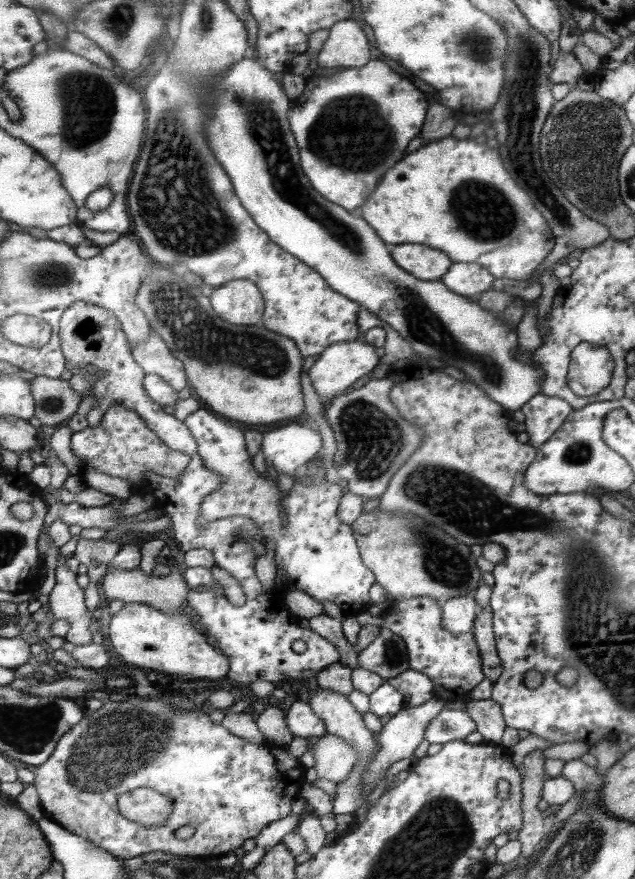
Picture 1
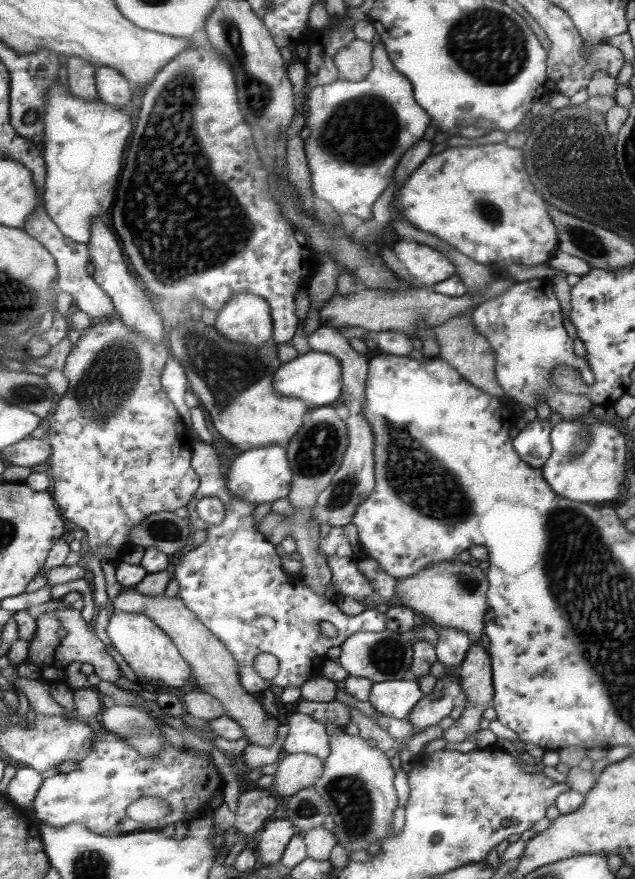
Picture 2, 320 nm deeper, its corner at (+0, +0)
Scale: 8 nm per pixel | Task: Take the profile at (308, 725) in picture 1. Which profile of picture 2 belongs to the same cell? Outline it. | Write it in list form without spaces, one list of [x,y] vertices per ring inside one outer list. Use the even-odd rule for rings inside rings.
[[[293,714],[287,724],[287,735],[280,746],[286,754],[304,752],[321,761],[329,756],[328,735],[323,724],[306,714]]]

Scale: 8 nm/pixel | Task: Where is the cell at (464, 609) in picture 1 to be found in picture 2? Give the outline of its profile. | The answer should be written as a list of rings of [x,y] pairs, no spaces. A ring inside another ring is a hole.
[[[438,628],[438,642],[434,644],[436,660],[439,661],[447,675],[451,675],[454,666],[459,666],[466,658],[471,642],[465,632],[454,628]]]

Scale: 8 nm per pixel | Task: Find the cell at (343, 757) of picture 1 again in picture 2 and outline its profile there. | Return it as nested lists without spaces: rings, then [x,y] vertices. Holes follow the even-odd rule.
[[[298,752],[297,754],[284,754],[278,760],[275,773],[262,783],[267,786],[268,791],[280,798],[291,796],[301,787],[313,784],[314,780],[321,774],[323,761],[315,756]]]

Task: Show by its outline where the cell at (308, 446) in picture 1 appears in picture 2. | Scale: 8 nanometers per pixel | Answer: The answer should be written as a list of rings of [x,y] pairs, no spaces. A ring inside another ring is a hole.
[[[267,446],[267,448],[255,448],[249,452],[241,452],[235,458],[235,464],[230,464],[226,479],[227,489],[237,498],[242,498],[245,502],[251,502],[253,505],[271,504],[274,501],[283,499],[290,495],[290,484],[293,482],[293,470],[290,468],[290,462],[287,461],[286,450],[279,446]]]

